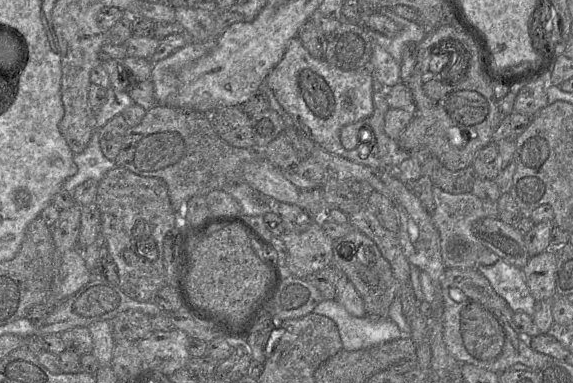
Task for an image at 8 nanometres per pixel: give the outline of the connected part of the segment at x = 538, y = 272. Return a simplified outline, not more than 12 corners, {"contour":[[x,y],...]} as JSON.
{"contour":[[555,252],[530,257],[522,268],[536,301],[557,297]]}

